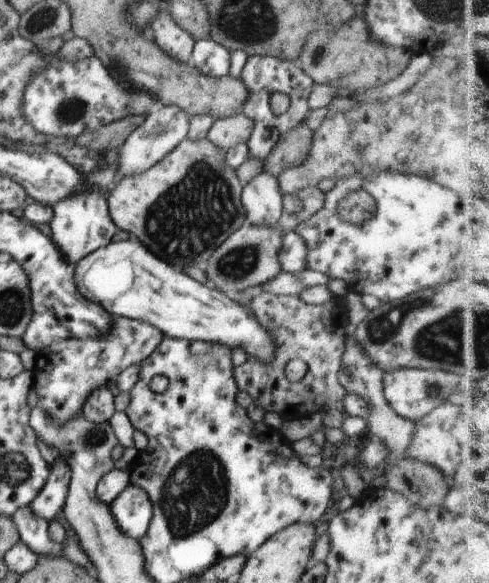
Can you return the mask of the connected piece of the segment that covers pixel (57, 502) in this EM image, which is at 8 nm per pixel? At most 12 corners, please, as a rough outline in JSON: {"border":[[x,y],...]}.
{"border":[[58,455],[29,505],[37,517],[61,518],[71,469]]}

